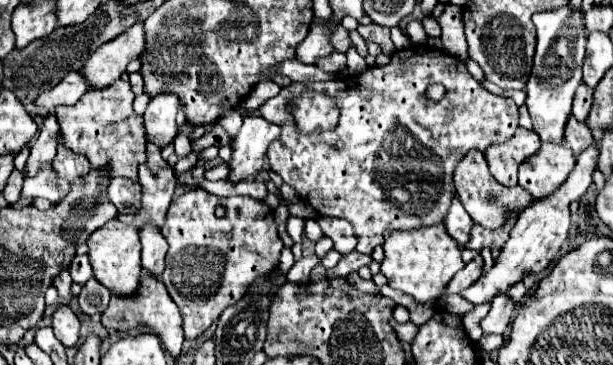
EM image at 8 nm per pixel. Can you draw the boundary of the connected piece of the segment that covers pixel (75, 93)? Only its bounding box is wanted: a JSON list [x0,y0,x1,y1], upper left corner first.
[35,70,89,110]

